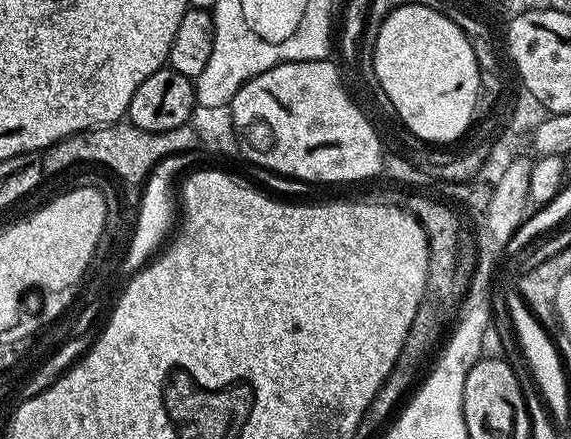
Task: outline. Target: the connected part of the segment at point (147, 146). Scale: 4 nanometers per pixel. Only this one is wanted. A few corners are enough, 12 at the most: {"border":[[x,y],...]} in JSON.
{"border":[[190,125],[93,127],[42,152],[43,174],[98,165],[139,185],[163,158],[190,152]]}

